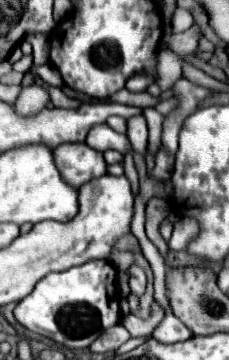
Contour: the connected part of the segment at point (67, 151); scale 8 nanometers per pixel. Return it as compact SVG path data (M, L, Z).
M60 144L52 148L52 156L60 168L60 174L68 178L68 182L80 190L86 180L98 178L106 174L106 162L102 152L92 150L88 144Z

